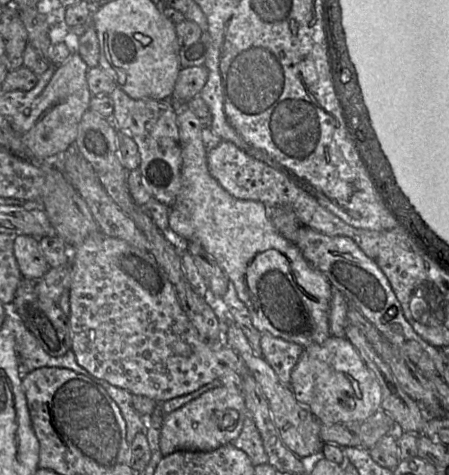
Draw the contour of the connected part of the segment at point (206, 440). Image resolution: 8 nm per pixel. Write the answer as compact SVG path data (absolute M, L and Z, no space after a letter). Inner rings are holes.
M222 386L212 388L182 407L164 415L159 441L160 451L163 456L166 456L178 450L215 450L231 443L239 436L247 415L243 394Z

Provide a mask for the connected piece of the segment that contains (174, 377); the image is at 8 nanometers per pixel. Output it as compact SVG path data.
M98 230L89 235L79 246L70 248L70 252L72 281L69 288L69 323L71 329L72 351L75 354L77 364L87 370L93 377L105 380L113 386L125 389L132 395L146 396L158 403L162 403L192 393L202 386L207 385L214 380L218 380L224 373L237 373L241 377L250 373L238 354L224 343L223 335L221 336L221 343L207 343L200 337L198 331L182 310L172 283L169 281L165 271L158 264L150 251L138 249L124 240L109 237Z

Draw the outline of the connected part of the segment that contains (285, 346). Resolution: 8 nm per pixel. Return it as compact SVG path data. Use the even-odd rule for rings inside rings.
M263 333L260 341L262 357L275 371L280 382L290 386L291 372L301 357L304 348L299 344Z

